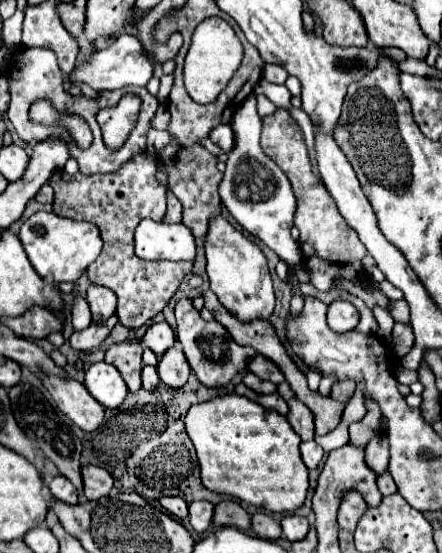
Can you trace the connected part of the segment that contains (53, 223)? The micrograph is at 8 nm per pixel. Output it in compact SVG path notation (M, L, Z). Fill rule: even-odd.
M35 212L33 216L29 216L21 226L19 240L35 272L55 284L77 282L77 278L87 270L87 266L99 256L103 248L103 240L95 224L87 220L63 218L55 212Z

